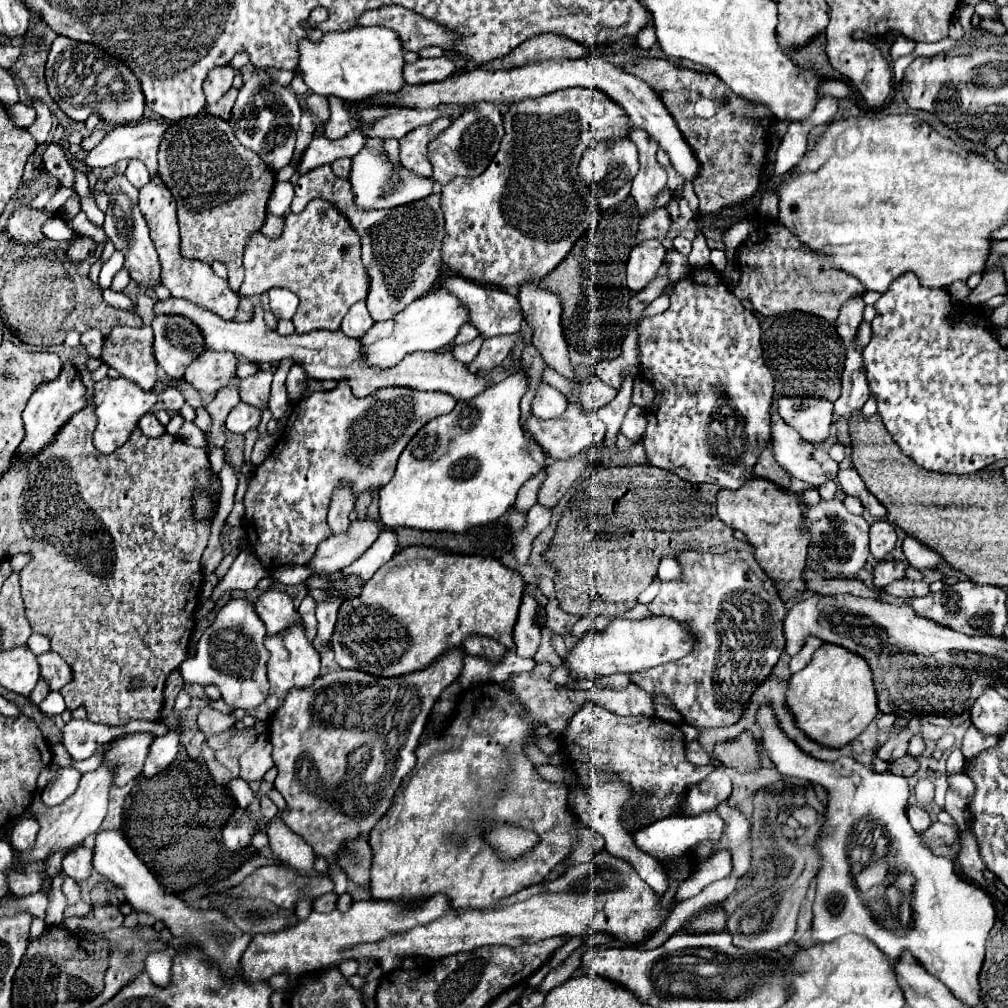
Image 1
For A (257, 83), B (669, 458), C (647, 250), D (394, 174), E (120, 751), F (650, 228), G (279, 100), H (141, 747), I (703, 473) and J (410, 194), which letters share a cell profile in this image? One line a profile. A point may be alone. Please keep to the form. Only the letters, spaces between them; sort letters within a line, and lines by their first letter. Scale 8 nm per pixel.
A G
B I
C
D J
E H
F

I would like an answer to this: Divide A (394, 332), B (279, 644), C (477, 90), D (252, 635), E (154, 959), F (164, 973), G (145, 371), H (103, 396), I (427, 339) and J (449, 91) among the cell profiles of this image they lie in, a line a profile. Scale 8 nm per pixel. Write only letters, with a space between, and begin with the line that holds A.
A I
B
C J
D
E F
G
H

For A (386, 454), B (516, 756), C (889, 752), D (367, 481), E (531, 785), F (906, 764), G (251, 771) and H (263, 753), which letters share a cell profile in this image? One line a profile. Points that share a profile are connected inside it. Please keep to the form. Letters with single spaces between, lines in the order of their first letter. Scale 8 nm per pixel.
A D
B E
C
F
G H

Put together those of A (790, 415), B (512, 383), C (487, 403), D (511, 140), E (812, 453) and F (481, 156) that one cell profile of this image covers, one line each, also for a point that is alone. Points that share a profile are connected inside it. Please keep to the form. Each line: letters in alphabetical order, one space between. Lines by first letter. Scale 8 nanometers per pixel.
A
B C
D
E
F

